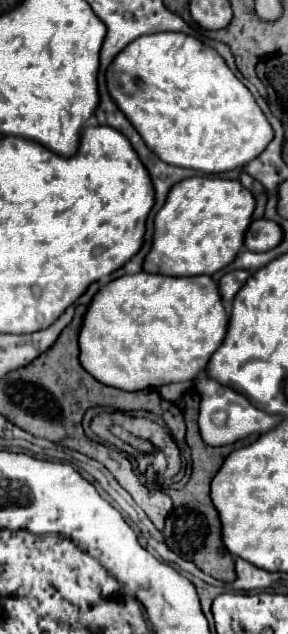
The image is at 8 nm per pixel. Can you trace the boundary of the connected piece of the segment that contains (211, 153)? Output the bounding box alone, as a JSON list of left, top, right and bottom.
[106,32,272,172]

